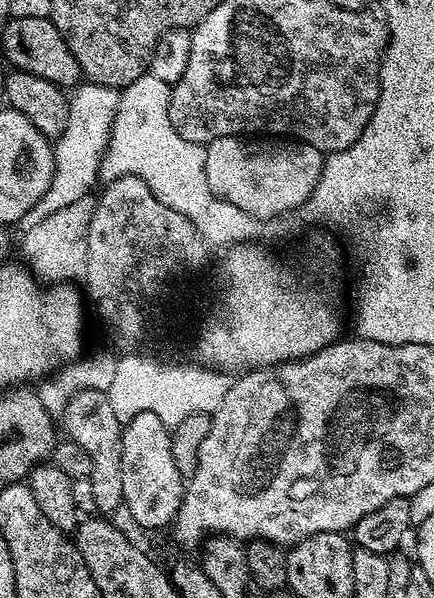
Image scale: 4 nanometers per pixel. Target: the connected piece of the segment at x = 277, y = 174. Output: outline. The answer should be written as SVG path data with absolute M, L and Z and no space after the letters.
M219 136L215 140L211 140L205 146L205 167L207 168L207 184L211 184L211 192L215 192L217 198L223 199L227 204L235 204L235 208L239 208L243 212L247 212L247 216L252 218L260 218L262 220L277 220L280 214L289 214L300 211L301 205L304 204L311 196L311 192L315 192L315 184L319 184L319 176L323 172L323 164L326 155L320 150L316 150L311 144L306 142L298 142L296 140L258 140L253 136Z

